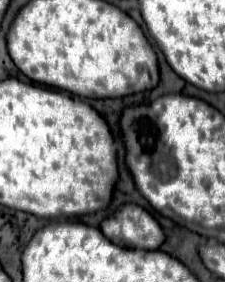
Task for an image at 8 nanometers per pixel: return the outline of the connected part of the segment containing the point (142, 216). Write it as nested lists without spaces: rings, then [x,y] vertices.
[[[126,203],[100,223],[106,239],[126,249],[158,249],[164,233],[158,221],[142,207]]]

